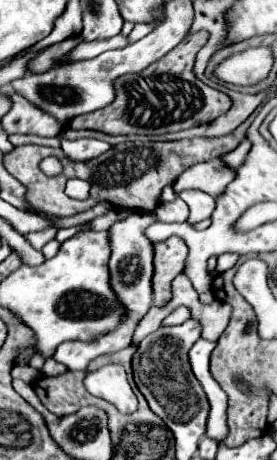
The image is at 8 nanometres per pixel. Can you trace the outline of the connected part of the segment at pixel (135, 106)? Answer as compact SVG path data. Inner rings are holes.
M197 31L191 33L181 45L177 45L169 55L155 61L141 73L129 73L115 81L115 101L95 111L93 115L79 115L75 117L69 127L73 129L95 129L109 135L153 135L153 133L167 133L179 131L181 125L201 125L209 123L211 119L229 111L229 97L203 81L199 81L193 73L195 53L207 43L207 33Z

